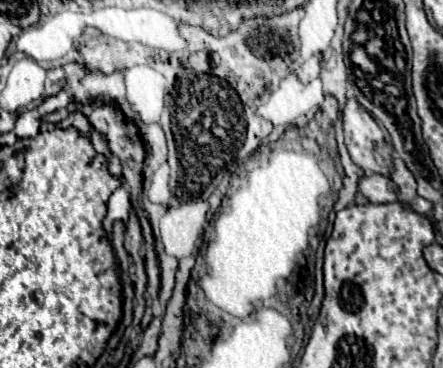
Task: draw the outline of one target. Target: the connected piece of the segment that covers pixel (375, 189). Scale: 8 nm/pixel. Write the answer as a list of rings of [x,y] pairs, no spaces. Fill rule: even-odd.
[[[368,175],[360,181],[360,193],[370,199],[370,203],[394,203],[398,201],[398,187],[390,177]]]

